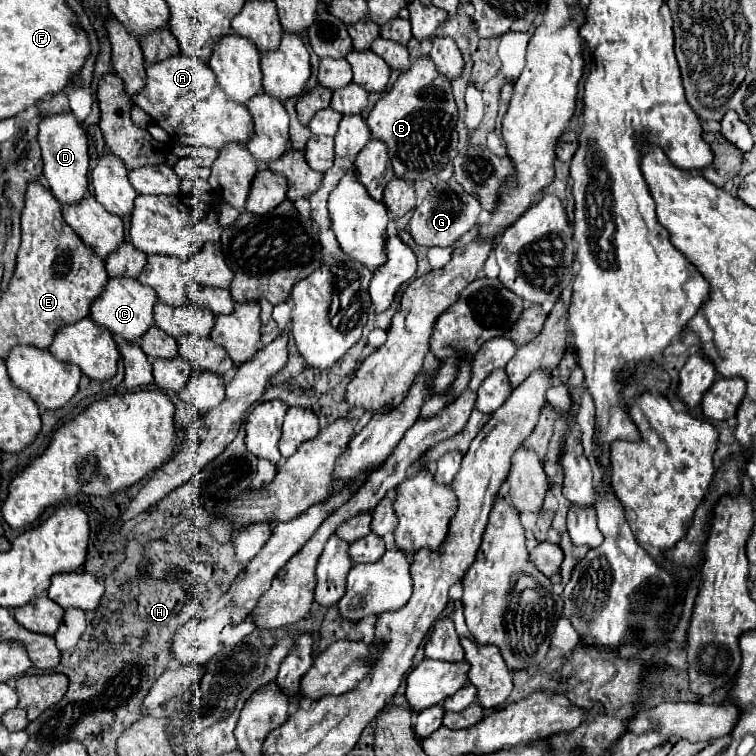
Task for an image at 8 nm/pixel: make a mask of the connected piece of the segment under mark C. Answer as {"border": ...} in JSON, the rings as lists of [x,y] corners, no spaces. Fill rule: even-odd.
{"border":[[[113,277],[107,283],[107,289],[101,293],[101,297],[95,299],[91,305],[91,319],[107,329],[113,337],[119,337],[127,343],[137,343],[153,325],[153,307],[157,303],[157,293],[153,293],[151,287],[141,285],[137,279],[129,277]]]}

